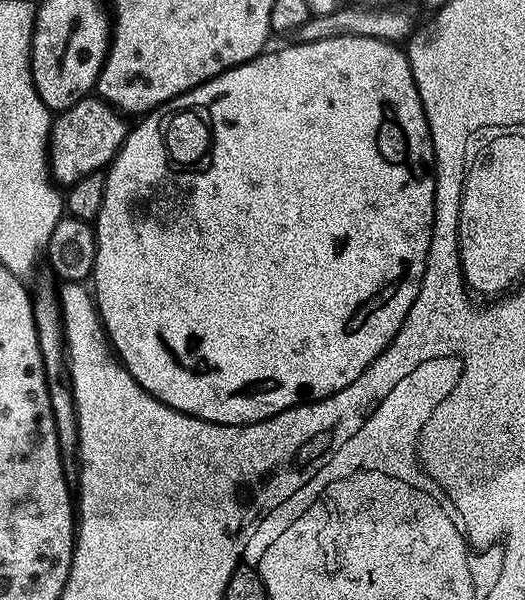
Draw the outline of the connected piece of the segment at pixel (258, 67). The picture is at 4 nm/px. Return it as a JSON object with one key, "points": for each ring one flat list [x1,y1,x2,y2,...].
{"points":[[363,36,327,38,326,41,311,42,310,44,293,42,290,48,281,48,278,52,265,50,253,60,237,64,225,72,219,73,218,76,211,77,189,92,154,108,142,119,145,120,142,124,132,125,131,131,105,172,103,206,99,206,99,214,95,221,97,253,91,277,91,295,97,305,97,314,101,318,101,326,105,329,112,351,144,392,151,393,156,400,163,402,169,408,174,408,200,420,216,424,254,424,260,420,271,418,283,410,293,408,296,404,310,400,322,400,324,396,330,396,351,386,351,382,355,382,355,378,359,378,359,374,363,374,363,370,367,370,367,366,371,366,371,362,375,362,379,353,385,351,385,348,395,338,395,334,403,326,403,322,421,289,433,237,433,211,437,201,437,177,429,123,425,117,423,102,419,98,417,83,411,74,409,57,402,49,401,52,399,49,401,48,396,43]]}

